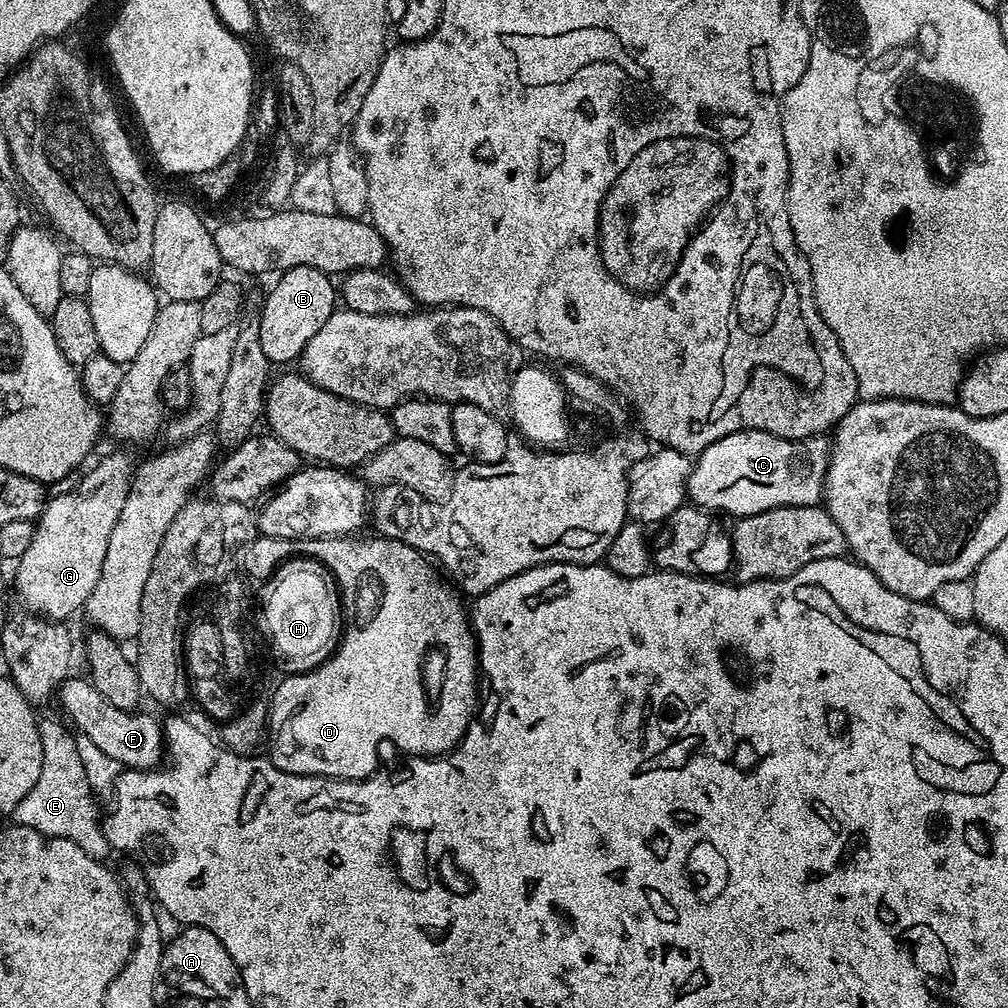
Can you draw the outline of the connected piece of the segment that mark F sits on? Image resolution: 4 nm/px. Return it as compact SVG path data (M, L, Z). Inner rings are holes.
M69 678L58 689L58 701L66 715L72 719L71 727L79 734L86 735L110 758L114 758L128 770L151 770L166 756L166 741L161 721L147 716L144 710L123 712L118 706L110 706L98 694L91 679Z

